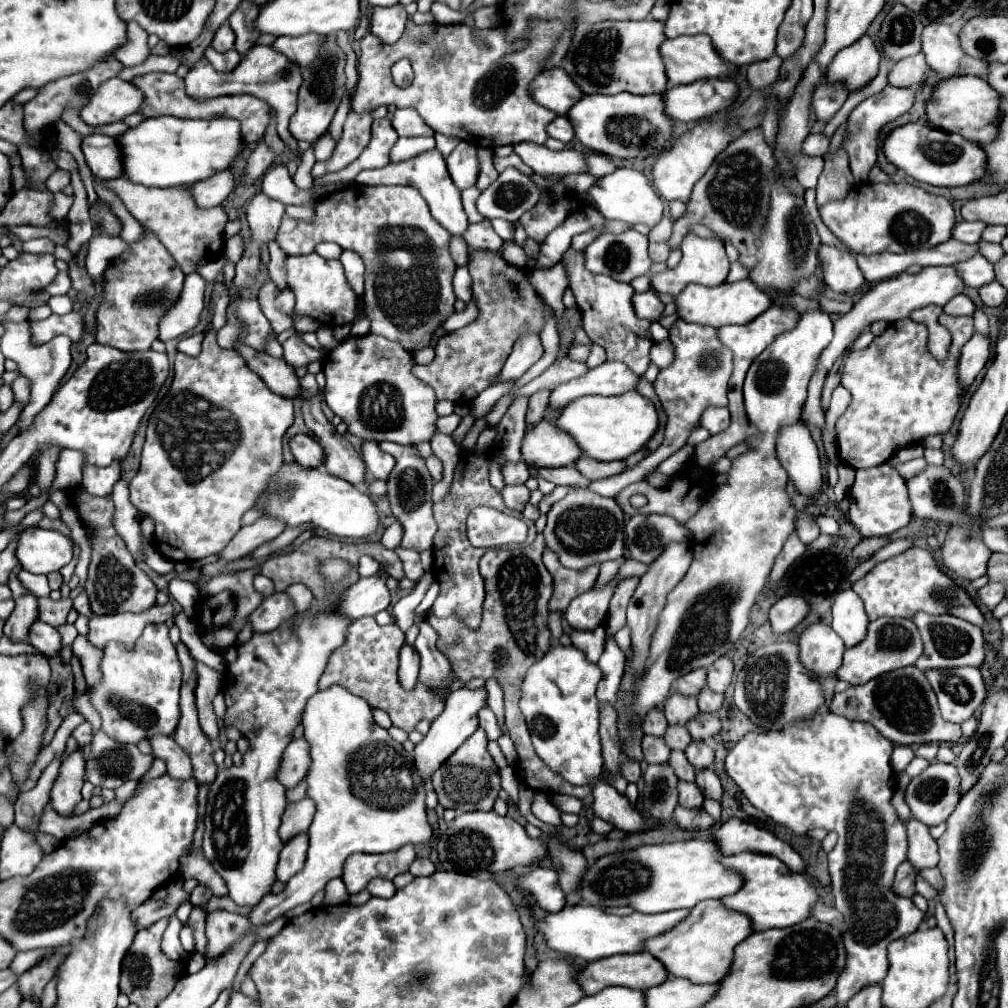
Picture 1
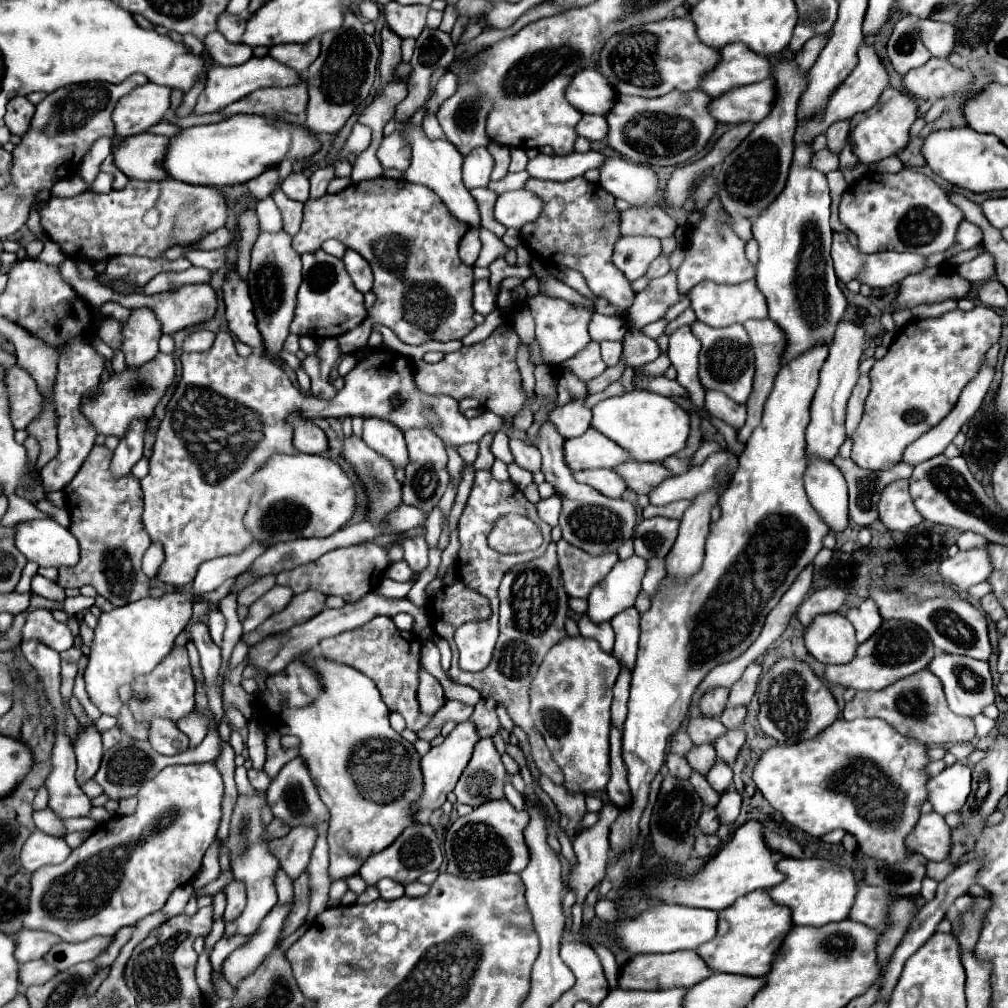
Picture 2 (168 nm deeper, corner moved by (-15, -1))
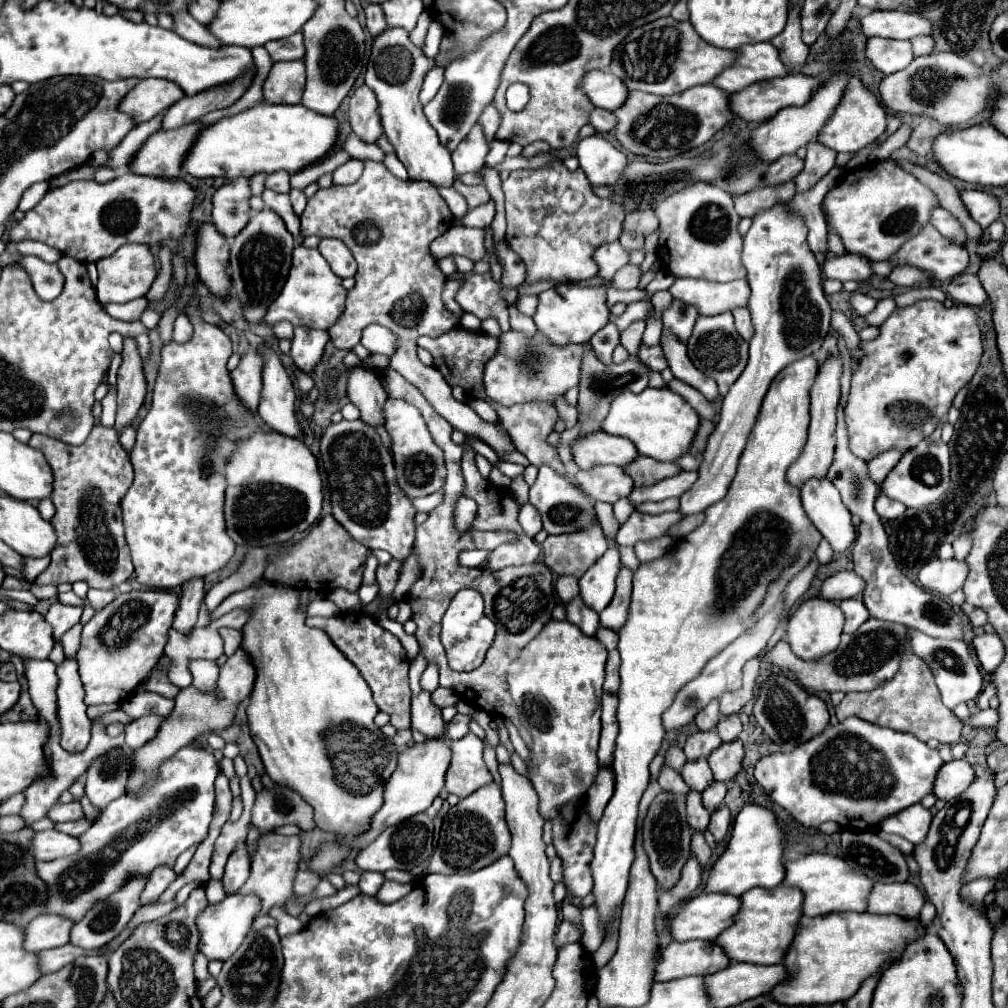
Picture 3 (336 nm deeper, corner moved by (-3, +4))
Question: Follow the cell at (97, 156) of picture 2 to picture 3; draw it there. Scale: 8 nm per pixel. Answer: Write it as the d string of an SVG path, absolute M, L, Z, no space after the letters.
M127 173L109 183L71 181L63 187L49 189L43 199L11 227L9 241L41 241L81 263L95 263L127 243L161 245L167 237L181 237L189 227L189 211L193 207L195 191L181 179Z

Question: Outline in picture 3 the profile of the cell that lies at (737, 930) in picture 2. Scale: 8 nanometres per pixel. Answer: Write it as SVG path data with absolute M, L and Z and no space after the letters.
M779 885L775 889L749 889L741 895L743 907L735 915L735 923L723 931L715 943L719 943L731 961L739 963L757 963L757 965L775 965L783 961L791 939L795 939L795 927L799 927L803 893L795 887Z

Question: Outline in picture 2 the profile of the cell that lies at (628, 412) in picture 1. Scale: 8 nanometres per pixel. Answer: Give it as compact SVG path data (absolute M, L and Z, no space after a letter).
M633 390L597 402L593 406L591 426L615 444L619 444L623 450L627 450L633 460L661 462L685 446L689 434L689 416L679 404L675 404L667 396Z

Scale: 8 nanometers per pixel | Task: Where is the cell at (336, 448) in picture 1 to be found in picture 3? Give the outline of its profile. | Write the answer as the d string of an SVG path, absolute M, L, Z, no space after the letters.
M295 327L295 337L291 345L291 359L293 363L305 371L311 373L323 355L323 347L329 341L329 333L321 329L309 329L309 327Z

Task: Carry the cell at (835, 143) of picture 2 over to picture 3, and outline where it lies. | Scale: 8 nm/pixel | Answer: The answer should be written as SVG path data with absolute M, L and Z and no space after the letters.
M811 141L807 145L807 157L805 157L805 167L803 171L793 179L797 193L811 189L821 177L829 173L829 169L835 165L835 151L823 147L817 141Z

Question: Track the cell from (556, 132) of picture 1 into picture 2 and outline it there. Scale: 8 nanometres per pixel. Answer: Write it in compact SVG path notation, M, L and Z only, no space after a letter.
M583 114L583 118L577 124L577 136L583 136L587 140L603 140L607 134L607 122L605 116L591 116L591 114Z

